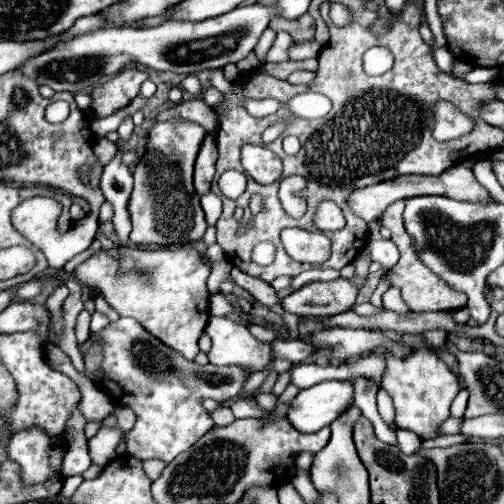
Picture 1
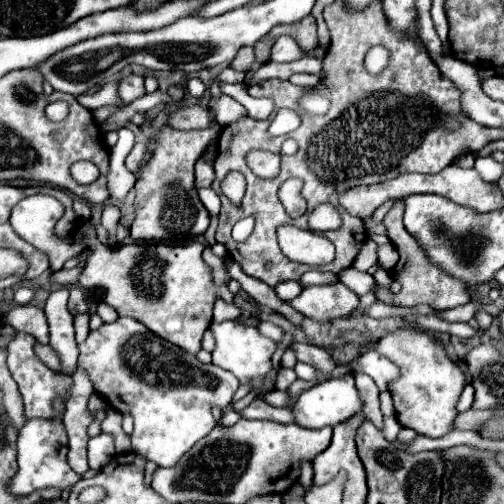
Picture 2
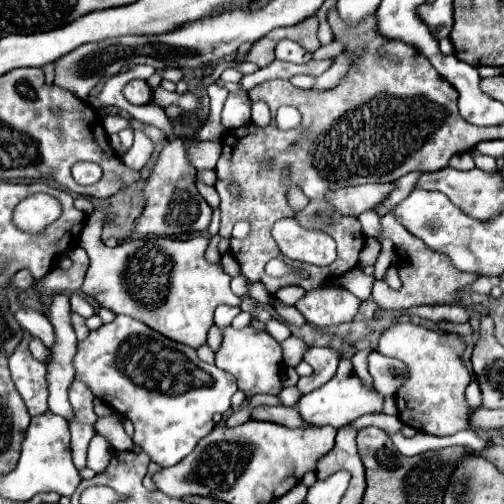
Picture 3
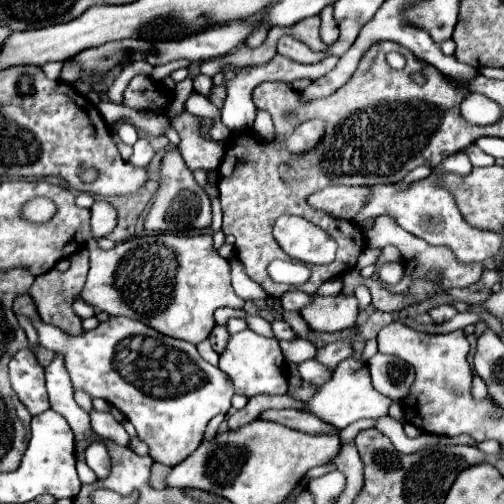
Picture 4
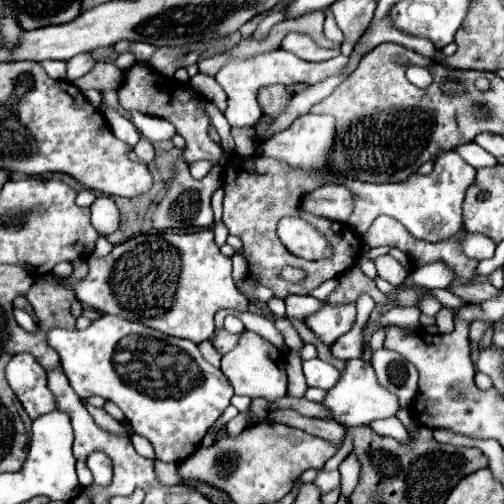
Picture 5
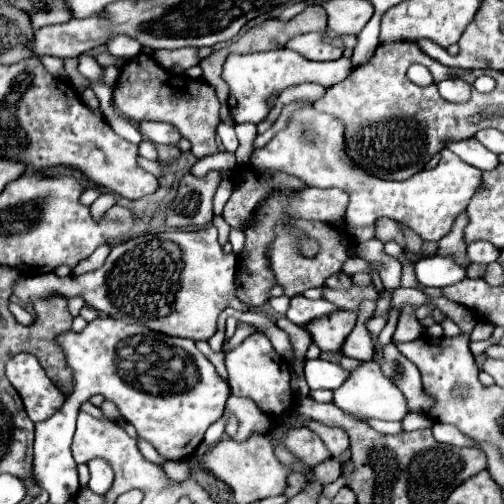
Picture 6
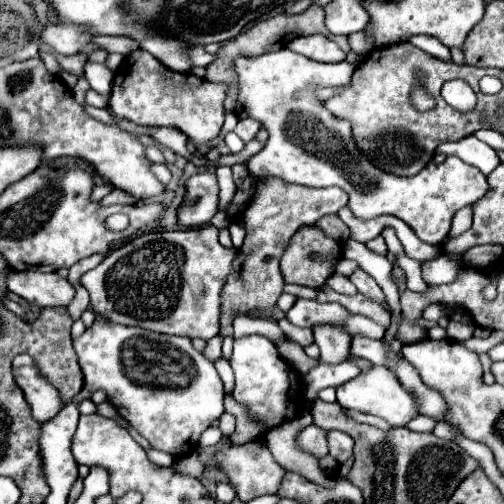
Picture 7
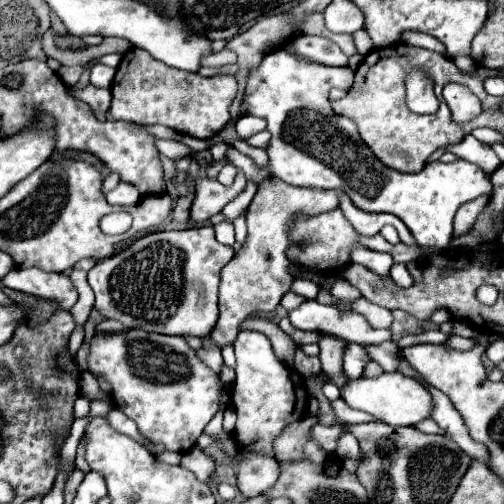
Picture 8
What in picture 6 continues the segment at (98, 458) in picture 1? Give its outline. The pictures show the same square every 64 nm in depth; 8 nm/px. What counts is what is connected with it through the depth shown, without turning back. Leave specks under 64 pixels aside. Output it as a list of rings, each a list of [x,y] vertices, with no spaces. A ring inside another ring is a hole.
[[[90,460],[88,468],[90,468],[88,488],[96,494],[106,494],[108,488],[112,486],[112,480],[114,480],[112,468],[108,468],[108,464],[104,460]]]

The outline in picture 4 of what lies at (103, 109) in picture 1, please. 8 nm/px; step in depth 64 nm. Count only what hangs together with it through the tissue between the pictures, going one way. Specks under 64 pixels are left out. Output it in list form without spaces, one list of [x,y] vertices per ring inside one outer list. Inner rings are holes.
[[[138,74],[130,80],[128,88],[124,90],[122,104],[136,110],[164,112],[172,104],[172,94],[168,88],[164,88],[162,82],[156,82],[150,76]]]

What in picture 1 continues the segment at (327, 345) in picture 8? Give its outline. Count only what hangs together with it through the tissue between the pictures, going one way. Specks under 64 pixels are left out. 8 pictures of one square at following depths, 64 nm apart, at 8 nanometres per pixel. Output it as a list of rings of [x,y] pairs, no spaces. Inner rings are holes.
[[[338,278],[334,282],[308,284],[286,296],[282,300],[282,306],[286,312],[292,312],[296,316],[324,318],[350,310],[352,304],[356,304],[356,294],[356,286],[352,286],[348,280]]]

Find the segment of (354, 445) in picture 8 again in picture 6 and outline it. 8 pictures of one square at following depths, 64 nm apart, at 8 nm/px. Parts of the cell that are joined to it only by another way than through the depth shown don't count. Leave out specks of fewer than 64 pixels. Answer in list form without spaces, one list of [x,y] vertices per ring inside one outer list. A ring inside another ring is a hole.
[[[306,422],[306,428],[314,430],[322,440],[324,444],[330,448],[332,452],[332,458],[338,458],[342,452],[346,452],[350,448],[350,440],[348,440],[348,434],[340,428],[334,428],[334,426],[324,426],[324,424],[318,424],[318,422]]]

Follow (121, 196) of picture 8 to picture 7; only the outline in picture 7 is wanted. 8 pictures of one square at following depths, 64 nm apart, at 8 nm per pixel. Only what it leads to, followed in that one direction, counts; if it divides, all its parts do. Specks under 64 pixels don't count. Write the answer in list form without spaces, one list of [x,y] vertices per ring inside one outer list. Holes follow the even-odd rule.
[[[114,188],[106,198],[102,198],[102,204],[104,206],[110,206],[110,204],[128,204],[128,200],[134,200],[134,196],[128,196],[128,192],[120,192],[118,188]]]

